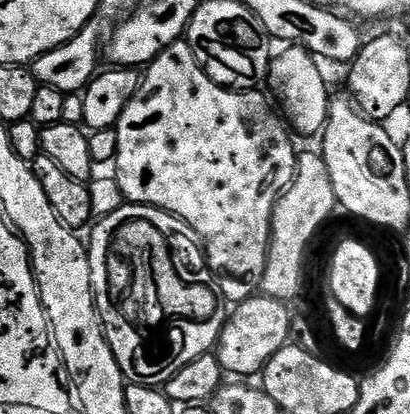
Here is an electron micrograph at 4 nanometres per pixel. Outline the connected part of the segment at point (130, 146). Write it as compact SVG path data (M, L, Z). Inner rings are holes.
M181 39L163 50L145 69L142 84L136 90L132 102L128 102L128 106L124 106L116 125L118 129L118 154L116 157L118 172L116 171L116 179L123 197L131 204L151 204L153 208L171 212L173 216L178 216L186 225L193 228L204 245L206 263L210 265L211 272L221 278L222 295L227 301L249 300L261 285L262 275L268 262L274 208L278 205L279 196L293 182L294 171L298 165L298 152L296 147L294 148L293 142L290 141L290 136L292 137L291 129L288 127L287 121L280 115L279 109L272 103L271 97L267 96L262 93L262 90L239 90L222 87L198 65L194 51L191 50L185 39Z

